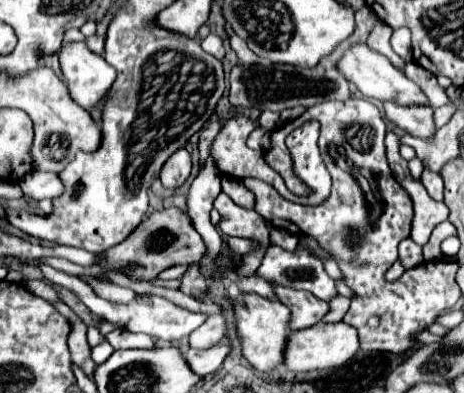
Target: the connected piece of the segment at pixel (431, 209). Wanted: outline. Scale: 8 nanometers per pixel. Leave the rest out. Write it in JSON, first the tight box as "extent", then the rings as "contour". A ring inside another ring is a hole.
{"extent":[385,131,447,245],"contour":[[[387,131],[385,137],[385,145],[387,145],[387,157],[389,157],[389,167],[395,173],[395,179],[399,181],[399,185],[409,193],[411,201],[413,201],[413,223],[411,223],[411,239],[417,245],[425,245],[429,241],[431,231],[447,219],[447,209],[443,203],[435,201],[429,197],[429,193],[425,191],[425,187],[415,181],[409,171],[407,171],[407,161],[399,155],[399,137],[393,131]]]}

